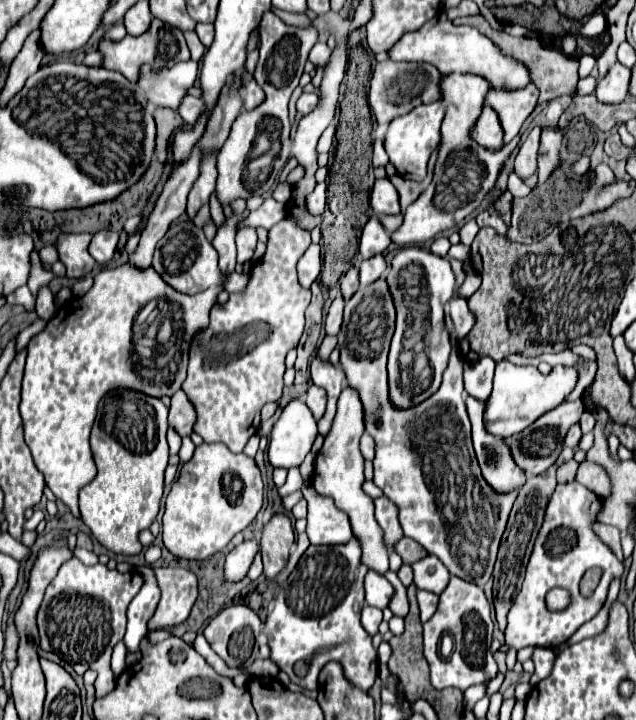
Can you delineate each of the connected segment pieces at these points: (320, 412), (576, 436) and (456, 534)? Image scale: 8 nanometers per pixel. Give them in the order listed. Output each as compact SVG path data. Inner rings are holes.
M312 384L312 386L308 388L306 404L308 404L308 408L312 410L314 418L316 418L316 420L320 420L320 418L324 416L324 410L326 410L326 392L324 392L324 388L320 388L320 386L314 386L314 384Z
M576 423L573 426L571 426L570 429L568 430L563 441L563 444L567 447L576 450L578 448L581 437L582 437L581 427L579 423Z
M382 276L382 280L376 280L376 282L368 284L368 288L360 288L360 290L346 302L346 308L344 308L344 324L342 324L342 330L340 330L340 342L338 342L338 346L340 346L340 362L342 362L342 366L344 366L346 380L348 380L348 384L350 384L352 388L356 388L356 390L360 392L360 398L362 398L362 404L364 404L366 432L368 432L368 434L374 438L374 442L376 442L374 484L384 492L384 496L388 496L388 498L396 504L396 508L398 508L398 520L400 520L400 526L402 526L402 530L404 530L404 536L410 536L412 540L416 540L418 544L422 544L424 550L426 550L428 554L438 556L438 558L446 564L446 568L448 568L448 572L450 572L452 576L460 576L462 580L472 580L472 584L480 584L480 588L482 588L482 586L490 580L490 576L492 576L492 568L494 568L494 562L496 562L496 552L498 552L498 546L500 546L500 538L502 538L502 534L504 534L506 520L508 520L510 508L512 508L512 504L514 504L518 492L510 492L510 494L506 494L506 496L496 494L496 492L484 482L484 478L482 478L482 474L480 474L480 466L478 466L478 462L476 462L474 448L472 448L472 440L470 440L470 420L465 405L465 389L463 382L464 362L463 359L460 358L460 354L458 354L458 347L456 347L456 345L458 345L458 340L464 338L464 336L470 332L470 326L474 325L475 318L473 314L470 314L470 310L468 310L466 299L458 297L450 302L449 314L454 323L454 331L450 335L454 348L452 350L450 364L448 364L448 370L444 372L442 386L440 386L440 390L438 390L434 396L430 396L426 402L422 402L422 404L418 404L418 406L414 406L414 408L408 408L408 410L396 410L396 408L390 404L390 400L388 400L386 354L388 354L390 340L392 340L392 332L394 332L394 326L396 326L396 308L394 308L394 300L392 300L392 294L388 292L388 282L386 282L384 276Z

